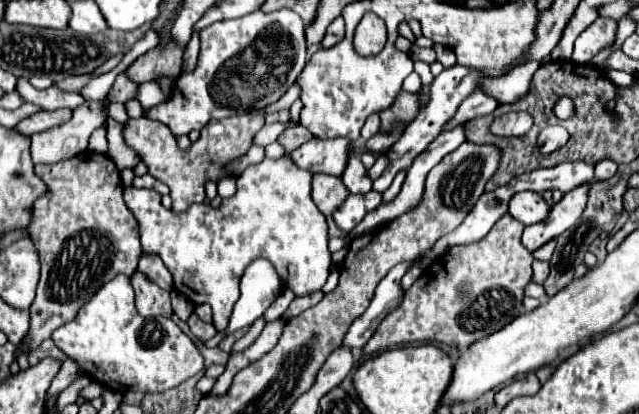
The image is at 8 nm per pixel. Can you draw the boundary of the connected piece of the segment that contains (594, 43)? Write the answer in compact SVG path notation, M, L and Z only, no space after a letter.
M597 19L593 21L575 41L575 49L573 49L573 61L575 63L587 63L591 61L591 57L595 53L599 53L601 49L609 47L615 39L615 29L617 29L617 23L611 21L611 19Z

